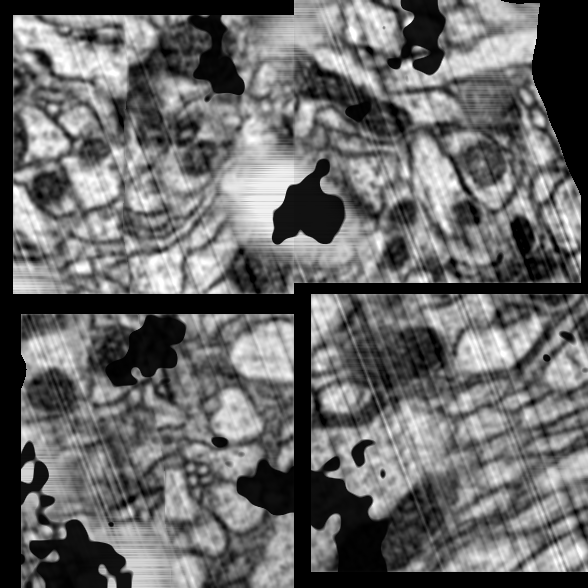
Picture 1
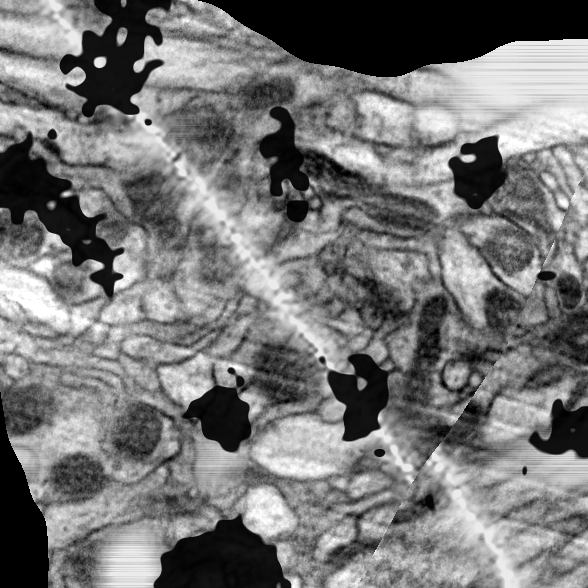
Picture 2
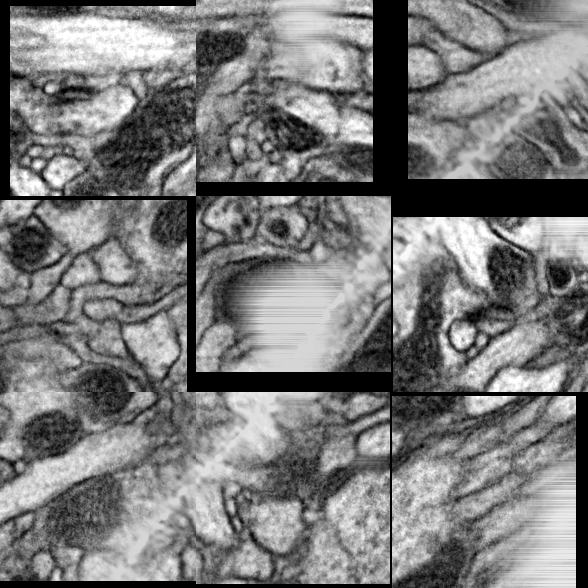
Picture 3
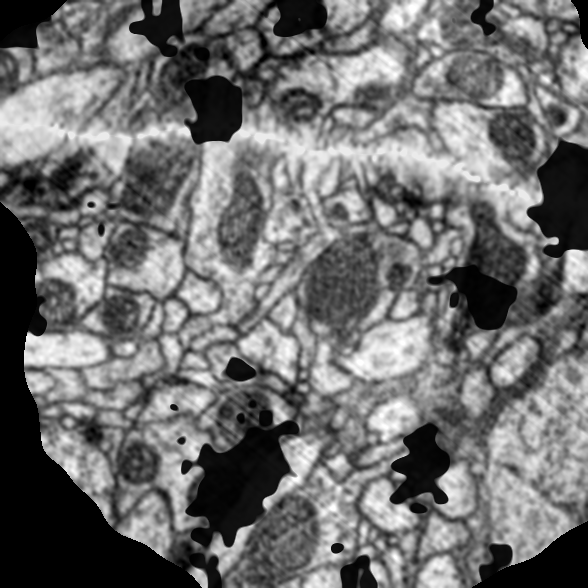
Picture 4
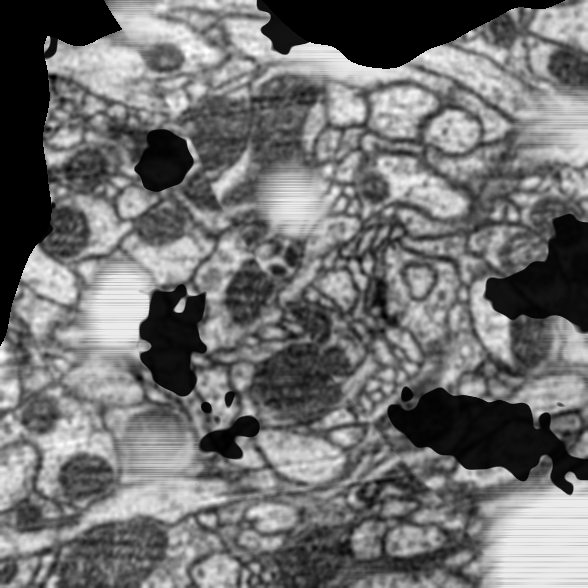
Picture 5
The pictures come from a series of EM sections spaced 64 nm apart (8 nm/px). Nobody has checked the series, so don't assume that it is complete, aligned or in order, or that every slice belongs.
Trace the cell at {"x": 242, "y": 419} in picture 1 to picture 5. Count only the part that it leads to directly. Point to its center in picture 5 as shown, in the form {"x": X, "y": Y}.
{"x": 268, "y": 517}

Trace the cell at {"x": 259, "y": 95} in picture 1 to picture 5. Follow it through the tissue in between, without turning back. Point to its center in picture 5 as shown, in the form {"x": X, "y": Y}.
{"x": 328, "y": 144}

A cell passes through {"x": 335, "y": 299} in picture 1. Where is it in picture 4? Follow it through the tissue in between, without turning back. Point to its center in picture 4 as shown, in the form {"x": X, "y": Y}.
{"x": 388, "y": 350}

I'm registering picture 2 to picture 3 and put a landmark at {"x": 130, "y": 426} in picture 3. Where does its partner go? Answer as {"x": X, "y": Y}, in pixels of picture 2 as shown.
{"x": 152, "y": 475}

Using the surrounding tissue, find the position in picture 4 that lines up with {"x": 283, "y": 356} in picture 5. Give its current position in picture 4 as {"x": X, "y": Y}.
{"x": 304, "y": 281}

